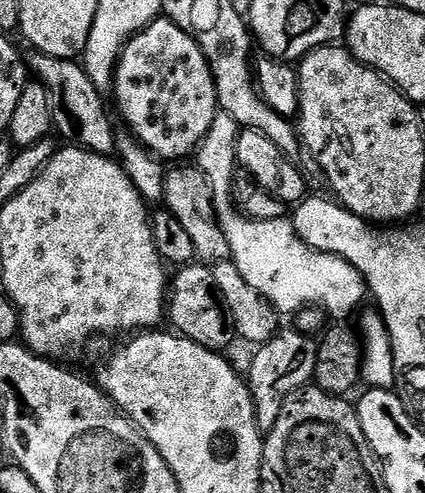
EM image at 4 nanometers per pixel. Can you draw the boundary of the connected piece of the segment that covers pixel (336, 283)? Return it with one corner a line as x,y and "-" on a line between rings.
223,114
217,115
210,134
204,139
198,149
198,167
204,171
213,186
213,194
216,199
216,211
222,231
225,232
226,241
230,244
232,261
241,272
242,278
276,308
278,313
296,312
307,304
317,304
325,308
332,318
348,318
351,312
356,312
366,300
366,281
364,275
350,262
335,256
333,252
319,252
311,248
302,237
297,236
296,228
287,219
282,220
249,220
234,207
234,184
232,188
232,175
238,172
236,162
236,140
240,137
242,129
234,122
234,118

